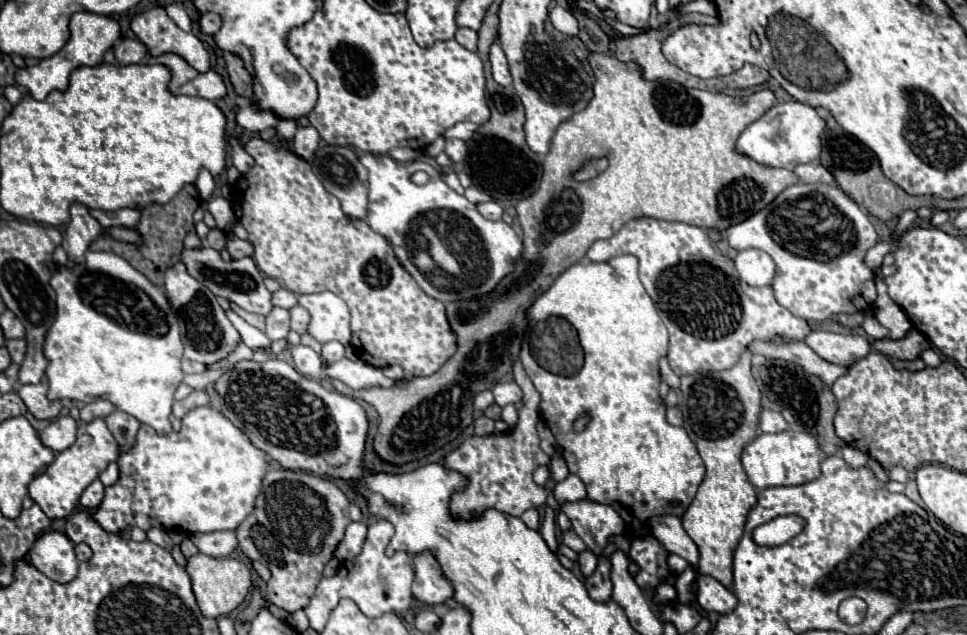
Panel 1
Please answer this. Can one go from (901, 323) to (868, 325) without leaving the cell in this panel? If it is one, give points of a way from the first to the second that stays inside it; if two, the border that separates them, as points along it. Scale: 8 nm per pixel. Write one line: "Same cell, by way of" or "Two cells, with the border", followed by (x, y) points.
Two cells, with the border (871, 310), (875, 315), (877, 321), (881, 323), (881, 325), (883, 325), (885, 329), (889, 329), (889, 337)

